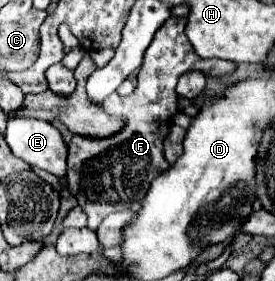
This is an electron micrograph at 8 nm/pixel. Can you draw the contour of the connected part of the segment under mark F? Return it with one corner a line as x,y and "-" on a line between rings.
186,17
169,18
155,33
153,42
145,52
135,92
125,98
113,92
101,104
101,108
111,116
121,116
125,120
123,128
107,138
73,136
73,140
69,142
67,176
65,176
67,188
77,198
79,206
85,210
89,230
97,230
107,214
127,210
135,202
141,202
153,178
157,178
163,170
169,168
169,164
163,158
161,144
171,128
171,116
179,112
177,92
175,92
177,78
189,70
199,70
211,76
221,76
235,70
233,62
215,60
215,58
205,60
197,56
185,35
186,23

